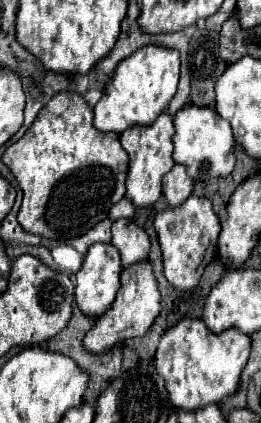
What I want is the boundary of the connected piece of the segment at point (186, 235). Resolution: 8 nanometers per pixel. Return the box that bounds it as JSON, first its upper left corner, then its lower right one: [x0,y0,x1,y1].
[155,196,219,290]

